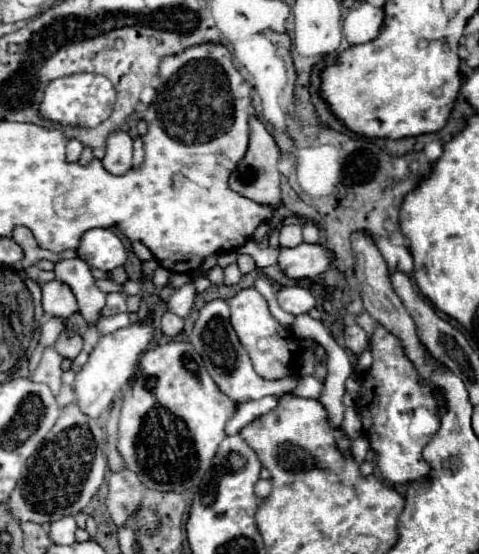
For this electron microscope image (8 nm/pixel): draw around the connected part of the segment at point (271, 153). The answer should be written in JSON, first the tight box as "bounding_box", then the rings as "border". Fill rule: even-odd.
{"bounding_box":[231,116,281,208],"border":[[[249,116],[249,130],[251,130],[251,140],[249,140],[249,150],[245,154],[245,158],[239,162],[237,172],[231,174],[231,188],[235,188],[235,192],[261,202],[261,204],[269,204],[273,208],[279,206],[281,202],[281,190],[279,190],[279,170],[277,170],[277,160],[279,160],[279,146],[273,138],[273,134],[269,132],[267,124],[259,118],[259,116]]]}

